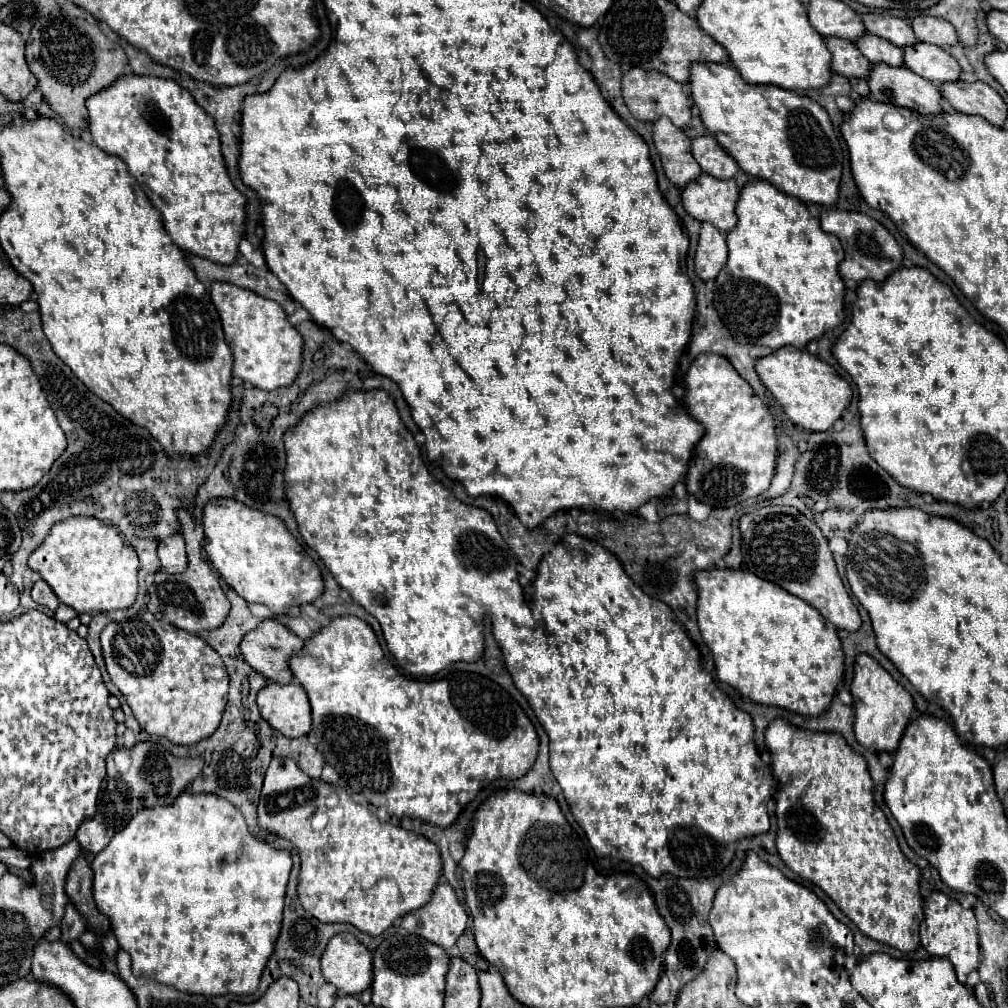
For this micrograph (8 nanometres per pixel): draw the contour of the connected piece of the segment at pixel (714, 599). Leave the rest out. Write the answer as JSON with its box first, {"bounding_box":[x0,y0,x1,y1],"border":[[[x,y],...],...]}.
{"bounding_box":[693,569,845,715],"border":[[[703,569],[693,573],[693,581],[697,587],[697,625],[713,653],[719,681],[735,687],[755,703],[785,707],[801,715],[815,715],[827,709],[827,701],[835,695],[845,667],[835,625],[803,599],[741,569]]]}

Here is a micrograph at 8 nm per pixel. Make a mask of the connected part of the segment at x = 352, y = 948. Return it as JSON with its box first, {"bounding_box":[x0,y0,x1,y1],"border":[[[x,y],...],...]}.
{"bounding_box":[321,933,371,995],"border":[[[339,933],[325,947],[321,973],[341,995],[359,995],[371,985],[371,955],[351,933]]]}

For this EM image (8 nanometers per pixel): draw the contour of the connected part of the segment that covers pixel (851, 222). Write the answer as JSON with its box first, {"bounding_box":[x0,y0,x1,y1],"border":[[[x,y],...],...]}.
{"bounding_box":[819,209,903,281],"border":[[[827,209],[819,215],[819,221],[821,221],[821,229],[825,233],[839,237],[839,241],[843,245],[845,259],[839,265],[839,275],[843,279],[883,281],[893,271],[891,263],[895,263],[895,259],[903,257],[901,247],[897,245],[893,235],[879,221],[875,221],[863,213],[845,211],[845,209]]]}

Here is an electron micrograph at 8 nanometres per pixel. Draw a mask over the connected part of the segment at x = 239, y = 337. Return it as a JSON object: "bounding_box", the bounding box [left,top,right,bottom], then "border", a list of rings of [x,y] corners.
{"bounding_box":[209,281,303,391],"border":[[[213,281],[209,295],[221,317],[225,341],[233,353],[233,375],[263,391],[287,387],[299,373],[303,341],[281,305],[223,281]]]}

